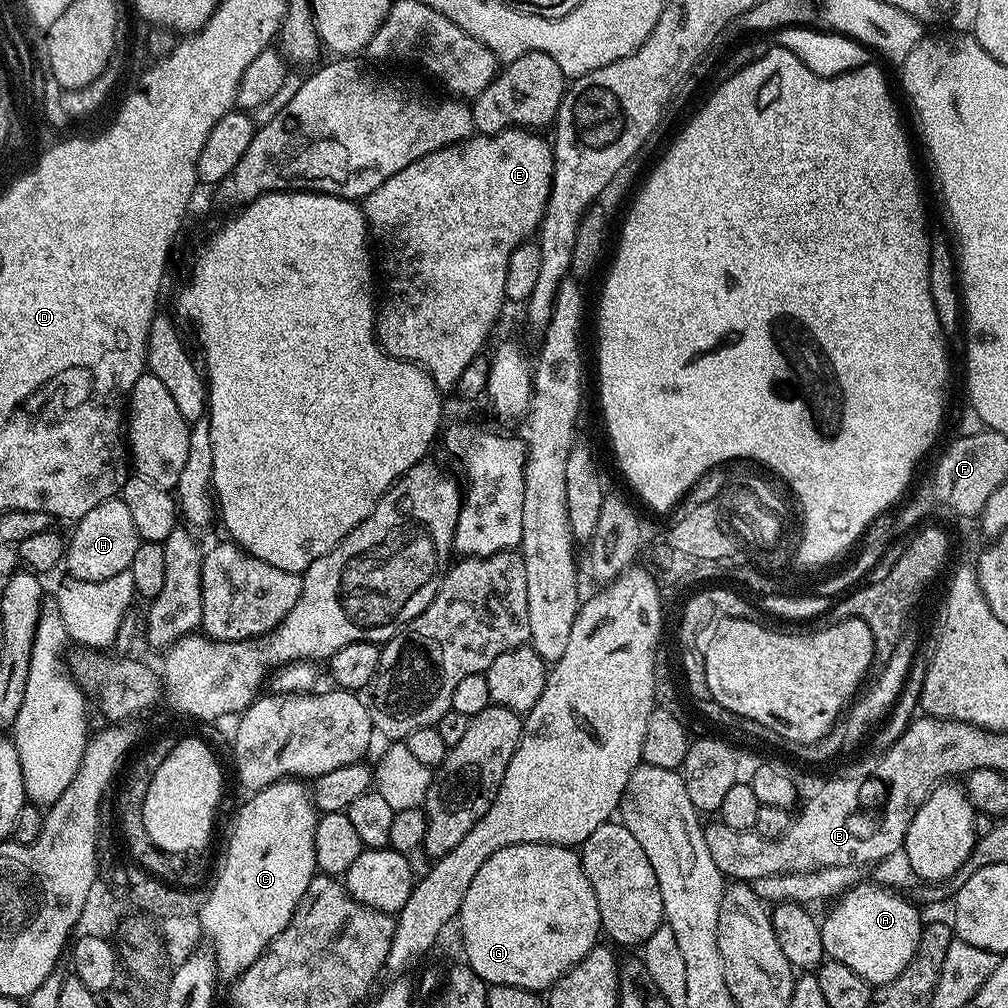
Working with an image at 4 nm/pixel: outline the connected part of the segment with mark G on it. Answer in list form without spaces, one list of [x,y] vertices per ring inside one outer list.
[[[511,844],[490,854],[462,898],[459,924],[467,967],[485,985],[520,986],[539,993],[587,958],[602,936],[598,898],[594,898],[594,886],[580,864],[579,851],[562,844]]]

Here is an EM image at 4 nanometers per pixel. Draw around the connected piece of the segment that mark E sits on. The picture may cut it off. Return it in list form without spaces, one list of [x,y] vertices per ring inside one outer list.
[[[508,128],[504,132],[499,132],[493,136],[482,136],[473,134],[467,140],[459,140],[456,144],[447,144],[445,148],[434,150],[430,154],[426,154],[422,158],[418,158],[418,162],[410,162],[410,166],[406,166],[406,170],[398,170],[398,174],[394,174],[394,178],[386,178],[386,182],[382,182],[382,186],[378,186],[378,190],[374,190],[369,196],[365,196],[362,201],[364,209],[364,218],[368,221],[368,230],[371,239],[374,241],[375,247],[378,249],[378,268],[385,272],[388,277],[384,280],[384,292],[382,288],[382,295],[378,300],[378,307],[376,310],[376,338],[380,342],[380,347],[384,351],[390,353],[394,358],[399,360],[408,360],[411,364],[418,364],[429,376],[432,377],[436,387],[441,390],[452,390],[456,387],[456,380],[462,377],[462,372],[466,370],[466,366],[474,361],[476,356],[481,355],[485,351],[484,343],[488,340],[488,335],[492,332],[492,327],[496,324],[496,319],[500,316],[500,307],[506,304],[506,297],[504,295],[504,287],[506,286],[506,262],[510,260],[510,254],[514,254],[517,246],[525,243],[529,239],[528,236],[537,231],[540,227],[540,220],[544,217],[546,210],[546,202],[550,198],[550,190],[552,189],[552,175],[554,174],[554,162],[552,161],[552,145],[547,139],[543,140],[541,133],[536,130],[529,130],[527,128]]]

